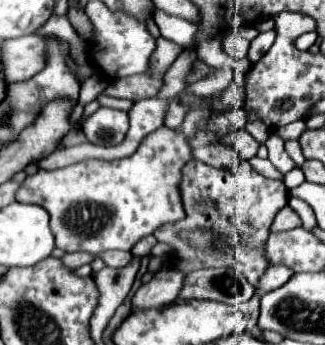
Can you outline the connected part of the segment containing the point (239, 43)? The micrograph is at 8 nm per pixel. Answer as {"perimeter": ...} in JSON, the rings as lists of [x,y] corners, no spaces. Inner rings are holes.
{"perimeter":[[[230,33],[230,35],[224,39],[224,51],[226,51],[232,59],[242,59],[242,57],[246,57],[248,45],[250,45],[250,41],[242,39],[242,37],[236,35],[236,33]]]}

